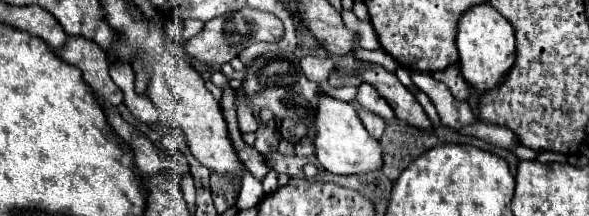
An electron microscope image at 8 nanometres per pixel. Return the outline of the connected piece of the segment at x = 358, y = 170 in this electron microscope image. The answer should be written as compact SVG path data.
M327 92L317 94L317 114L315 114L315 156L321 166L333 174L363 174L381 168L381 148L379 142L369 136L363 128L361 118L351 102L337 100Z

